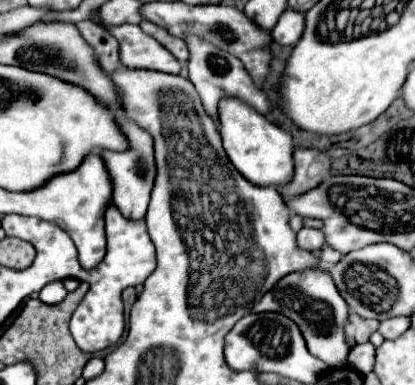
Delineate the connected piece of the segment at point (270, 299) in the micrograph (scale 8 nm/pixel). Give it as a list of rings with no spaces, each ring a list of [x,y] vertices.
[[[306,270],[306,272],[292,272],[290,276],[282,278],[258,304],[254,304],[252,312],[278,312],[296,322],[300,328],[306,346],[312,356],[326,362],[330,368],[346,368],[348,366],[348,352],[350,346],[346,342],[344,324],[348,320],[348,308],[342,300],[340,292],[334,288],[334,280],[324,270]]]

